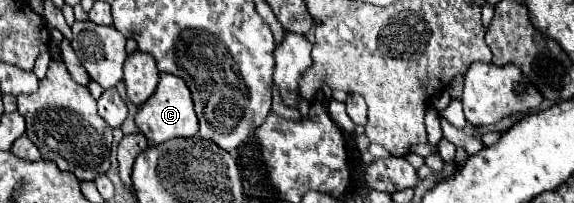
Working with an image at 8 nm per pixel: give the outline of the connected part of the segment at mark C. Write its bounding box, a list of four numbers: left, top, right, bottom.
[135,73,197,145]

